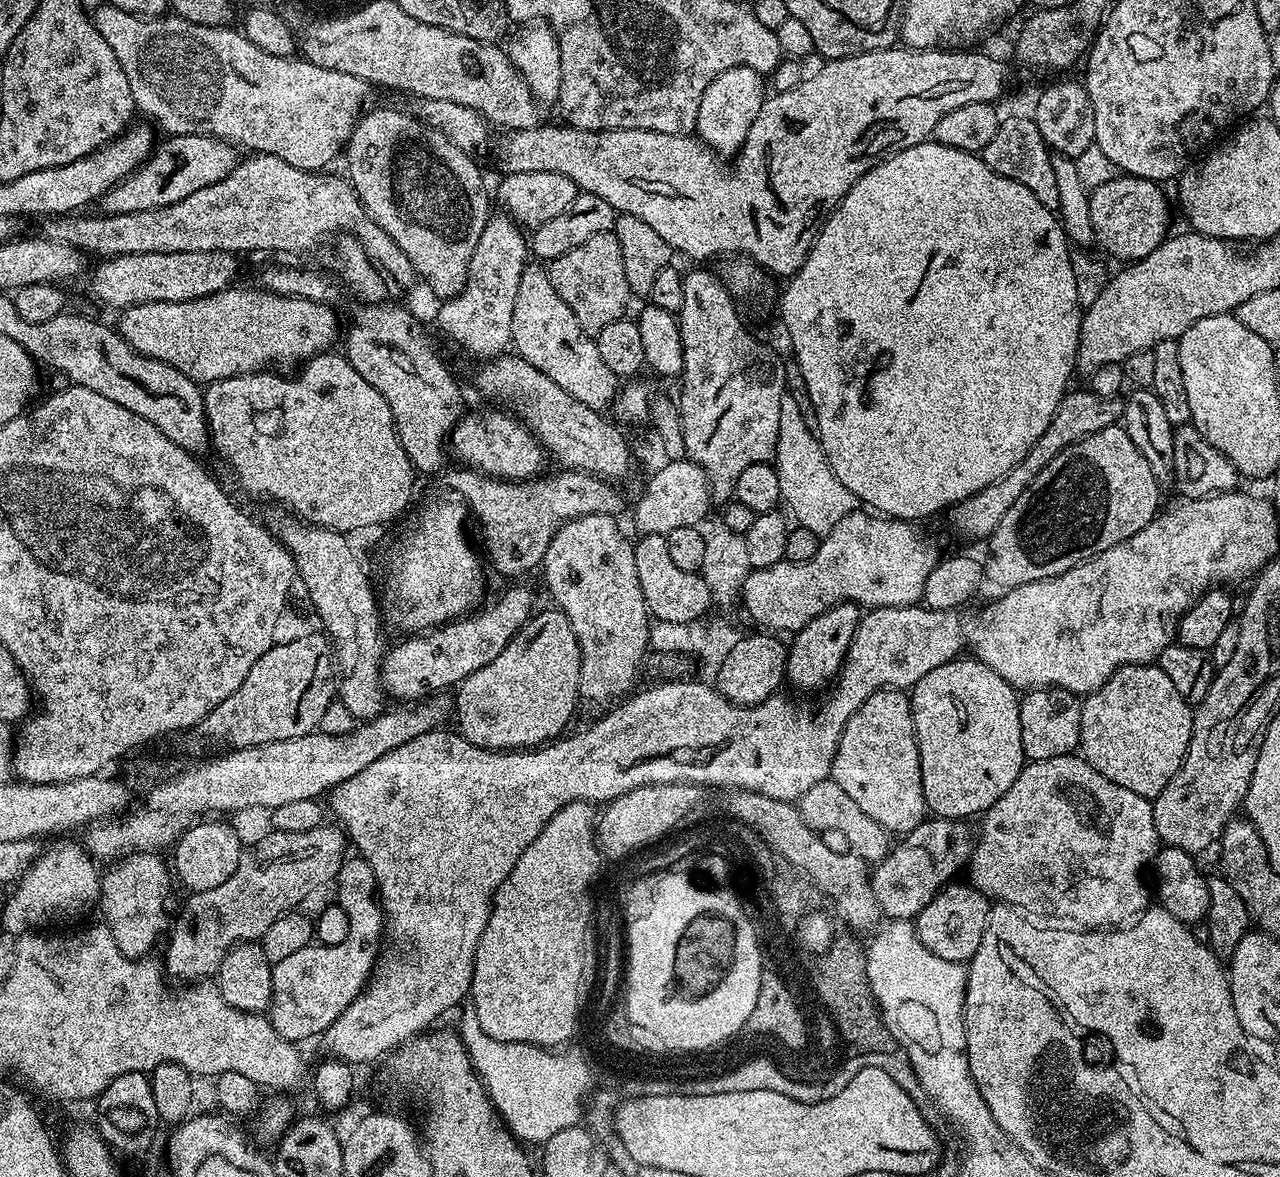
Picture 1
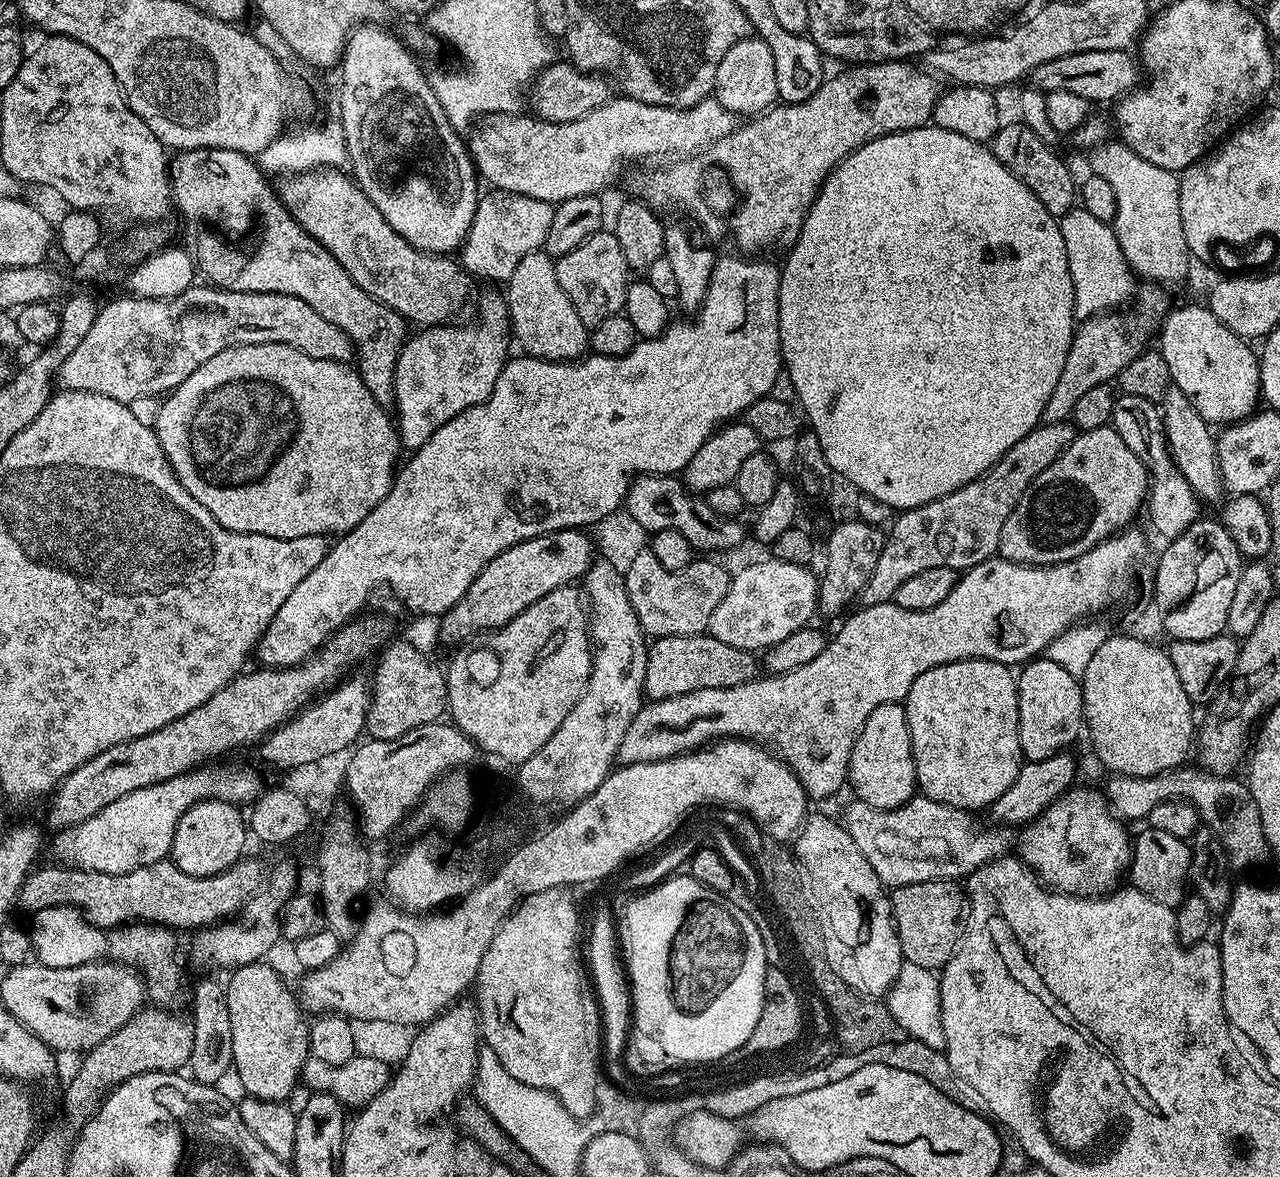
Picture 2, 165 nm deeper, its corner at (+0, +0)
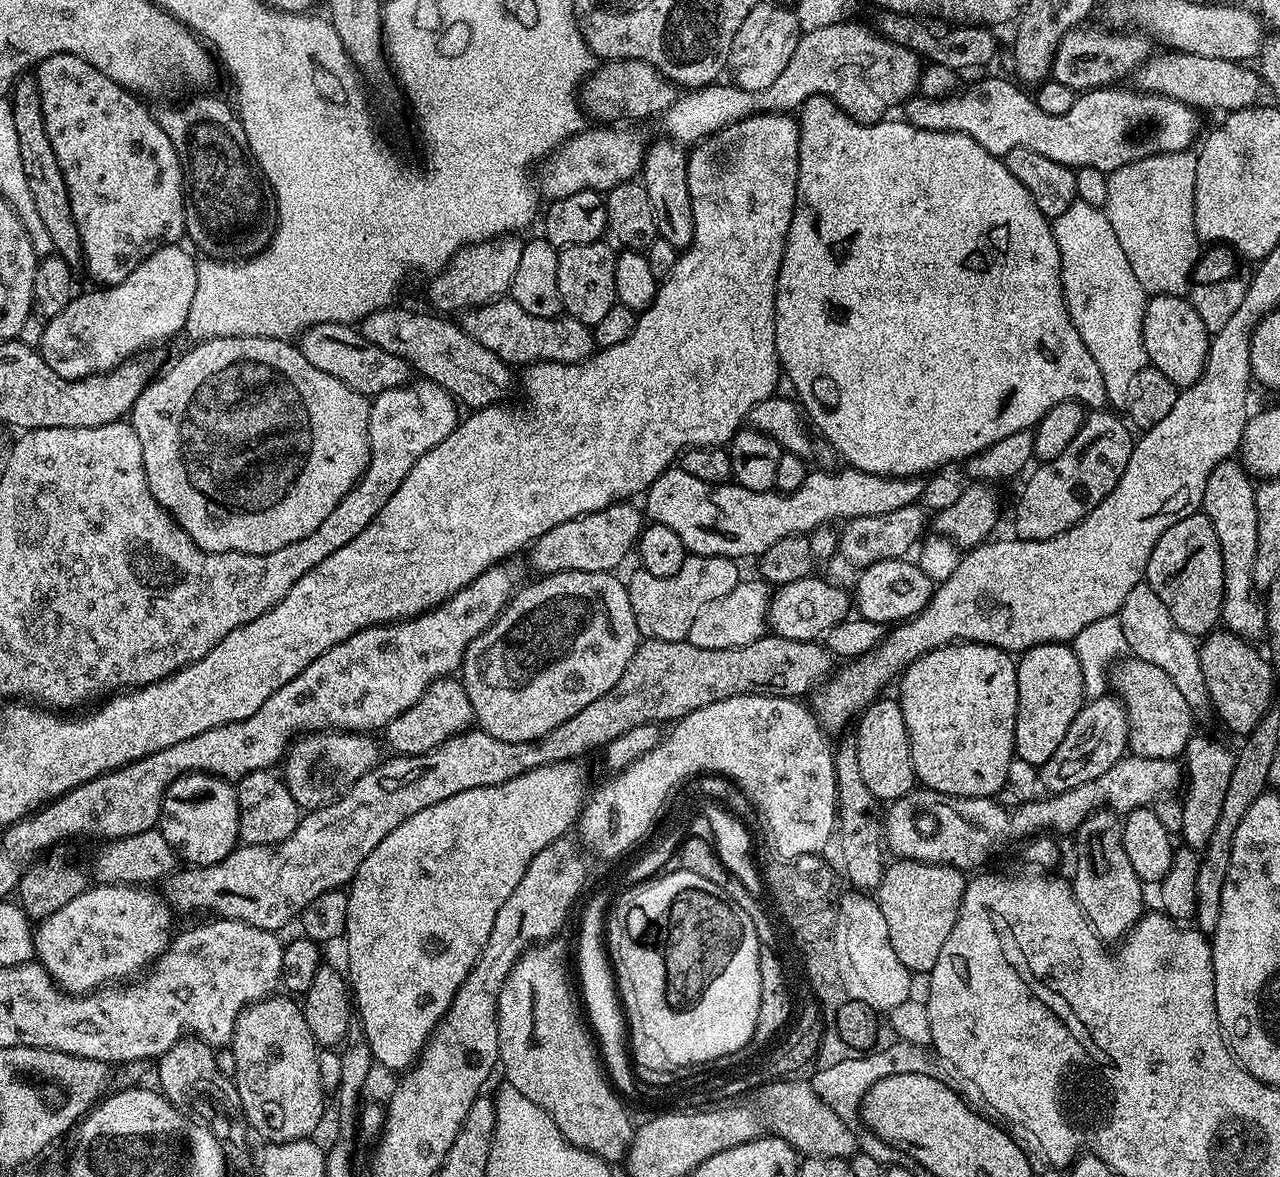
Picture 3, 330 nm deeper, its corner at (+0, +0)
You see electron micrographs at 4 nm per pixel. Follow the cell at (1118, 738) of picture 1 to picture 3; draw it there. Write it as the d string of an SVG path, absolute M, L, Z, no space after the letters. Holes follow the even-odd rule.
M1124 658L1111 669L1110 688L1128 712L1128 747L1135 755L1175 760L1183 753L1194 735L1194 717L1170 675L1148 662Z

